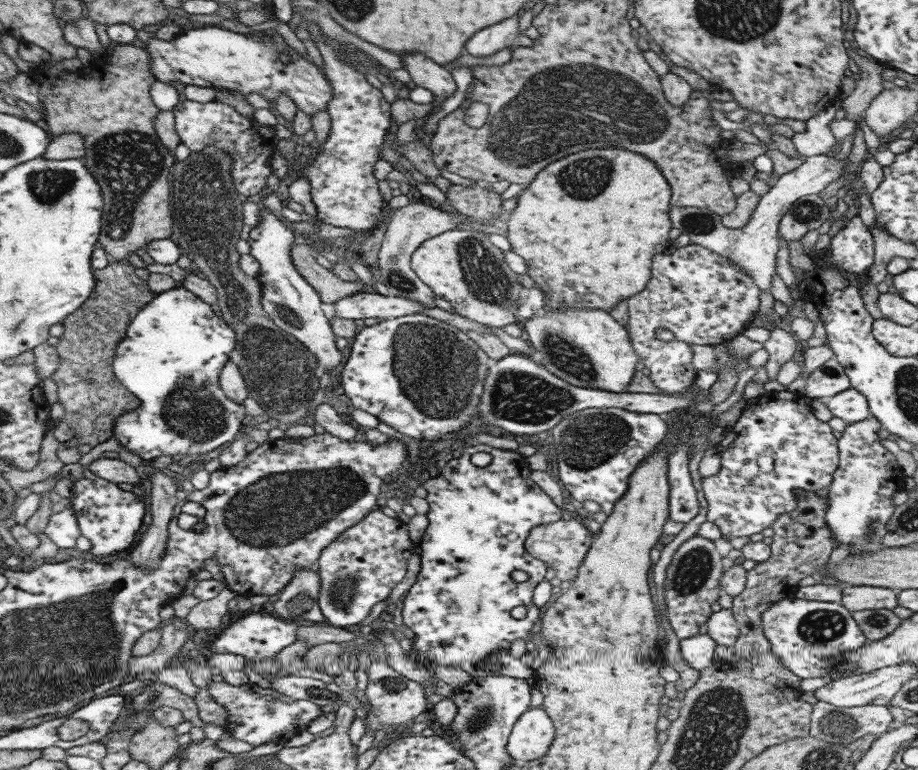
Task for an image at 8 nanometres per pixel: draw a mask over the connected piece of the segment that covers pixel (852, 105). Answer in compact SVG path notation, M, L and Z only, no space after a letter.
M853 50L847 51L858 68L858 80L855 81L853 91L841 99L842 107L846 110L845 119L855 122L855 119L867 108L870 100L878 94L882 88L882 65L876 63L876 59L857 55Z

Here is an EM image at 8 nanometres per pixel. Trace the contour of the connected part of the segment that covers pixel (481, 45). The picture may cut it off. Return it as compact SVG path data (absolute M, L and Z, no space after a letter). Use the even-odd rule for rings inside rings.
M507 18L495 26L483 28L475 32L467 42L465 50L471 56L489 56L495 54L498 50L508 48L516 42L518 36L518 18Z

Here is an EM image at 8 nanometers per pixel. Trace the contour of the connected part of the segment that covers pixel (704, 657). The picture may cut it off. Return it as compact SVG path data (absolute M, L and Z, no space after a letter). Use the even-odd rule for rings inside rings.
M697 634L680 639L678 643L681 659L687 666L697 671L709 666L714 656L714 648L717 645L707 634Z

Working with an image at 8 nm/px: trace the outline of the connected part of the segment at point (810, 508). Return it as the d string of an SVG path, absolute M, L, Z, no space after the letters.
M797 491L796 499L797 504L793 510L780 514L771 523L773 535L769 544L769 556L746 571L744 589L732 597L729 609L738 624L738 637L731 647L737 660L747 660L751 654L770 651L770 644L762 631L761 613L770 604L784 599L787 588L795 588L801 578L823 567L831 550L838 546L824 519L828 509L826 497L819 497L813 491Z

